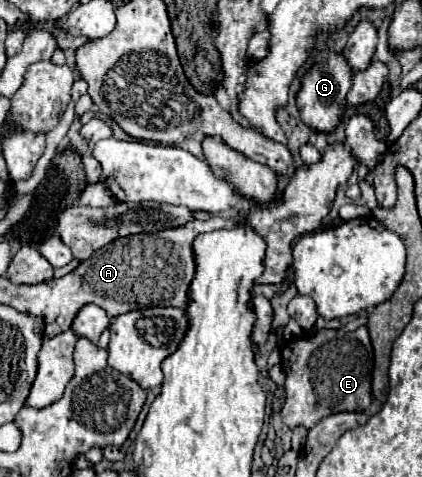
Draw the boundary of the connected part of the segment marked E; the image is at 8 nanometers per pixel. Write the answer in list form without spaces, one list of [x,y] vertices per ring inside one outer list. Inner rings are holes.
[[[359,327],[353,333],[345,333],[343,329],[321,329],[313,337],[297,339],[289,343],[281,351],[281,365],[287,375],[285,379],[285,405],[281,407],[281,421],[289,427],[305,425],[311,429],[323,417],[341,413],[341,411],[367,411],[371,397],[371,369],[373,369],[373,347],[369,341],[367,327]]]

